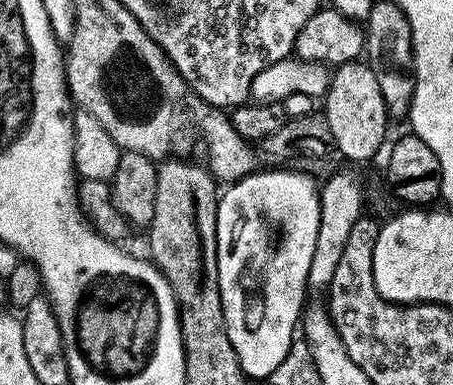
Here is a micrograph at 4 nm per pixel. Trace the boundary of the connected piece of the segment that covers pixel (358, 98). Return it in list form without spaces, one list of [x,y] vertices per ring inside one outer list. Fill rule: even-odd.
[[[369,62],[337,64],[330,76],[330,88],[324,96],[325,103],[324,114],[334,138],[335,152],[339,151],[344,158],[351,159],[354,163],[366,163],[381,149],[382,142],[384,147],[387,142],[386,123],[388,124],[386,102]]]

